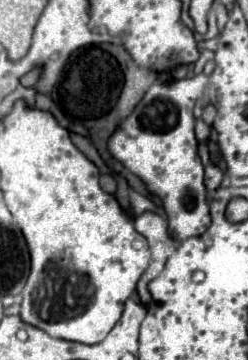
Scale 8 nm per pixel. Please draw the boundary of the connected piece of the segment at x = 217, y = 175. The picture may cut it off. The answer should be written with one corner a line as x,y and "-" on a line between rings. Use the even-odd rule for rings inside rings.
207,164
205,166
205,184
209,190
217,190
221,186
223,180
223,172
215,166
215,164

